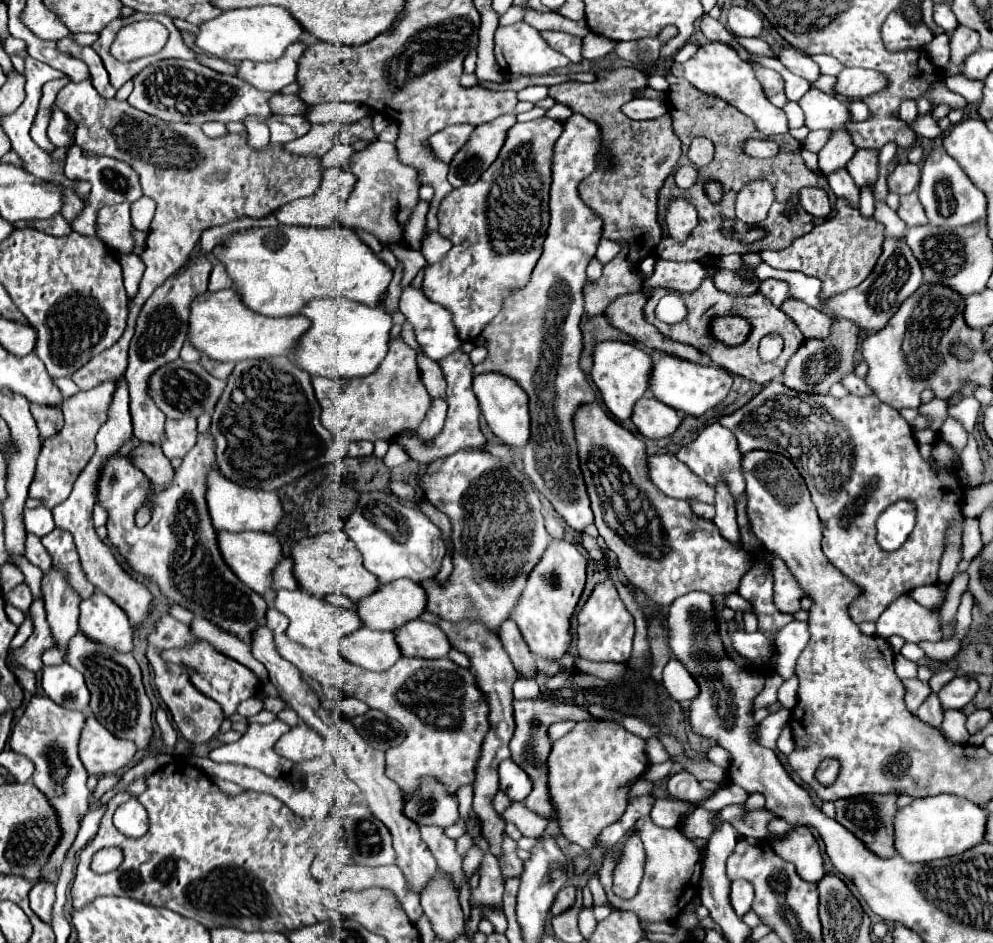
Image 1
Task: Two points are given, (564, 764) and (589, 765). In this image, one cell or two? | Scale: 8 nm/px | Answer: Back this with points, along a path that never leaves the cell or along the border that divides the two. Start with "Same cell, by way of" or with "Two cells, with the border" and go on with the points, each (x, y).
Same cell, by way of (576, 763)

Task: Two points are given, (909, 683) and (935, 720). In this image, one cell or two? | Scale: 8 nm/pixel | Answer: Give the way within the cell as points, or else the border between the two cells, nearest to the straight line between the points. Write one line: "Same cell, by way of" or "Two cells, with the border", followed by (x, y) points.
Two cells, with the border (916, 715), (917, 709), (922, 705), (922, 702), (924, 702), (924, 700), (932, 692)

